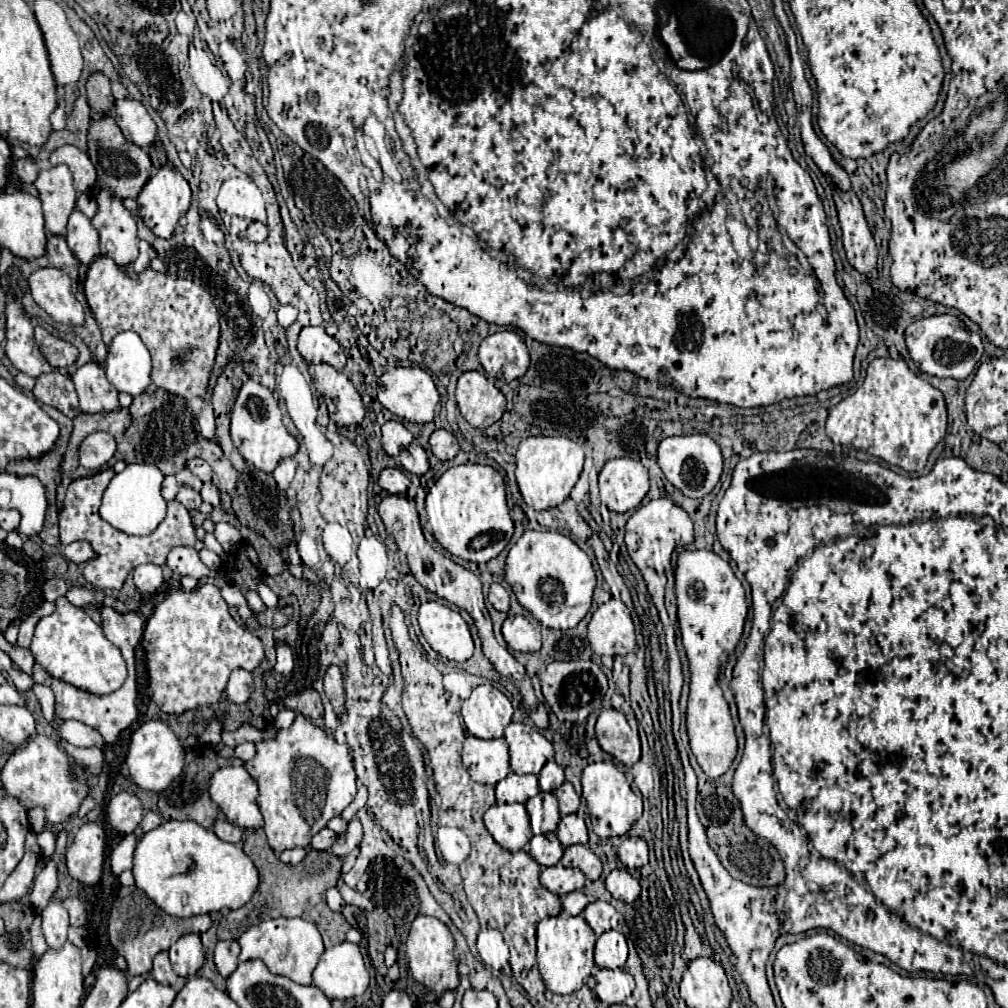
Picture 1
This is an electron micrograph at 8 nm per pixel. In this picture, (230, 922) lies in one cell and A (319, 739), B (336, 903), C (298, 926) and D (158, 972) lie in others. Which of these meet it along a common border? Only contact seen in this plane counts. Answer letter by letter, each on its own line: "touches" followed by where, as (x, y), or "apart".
A: touches (267, 841)
B: touches (326, 900)
C: touches (289, 917)
D: apart

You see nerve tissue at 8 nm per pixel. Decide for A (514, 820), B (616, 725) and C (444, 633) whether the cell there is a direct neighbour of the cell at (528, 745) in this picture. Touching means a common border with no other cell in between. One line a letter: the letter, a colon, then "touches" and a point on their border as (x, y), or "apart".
A: apart
B: apart
C: apart

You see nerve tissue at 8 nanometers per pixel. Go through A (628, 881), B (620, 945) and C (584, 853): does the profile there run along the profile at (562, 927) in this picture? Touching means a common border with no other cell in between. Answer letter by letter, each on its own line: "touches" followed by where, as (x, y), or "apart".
A: apart
B: touches (594, 953)
C: apart

